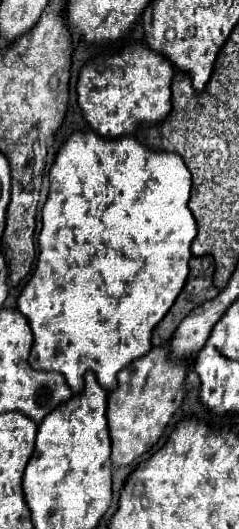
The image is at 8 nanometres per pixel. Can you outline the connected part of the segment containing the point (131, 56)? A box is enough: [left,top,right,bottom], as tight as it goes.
[77,44,175,138]

